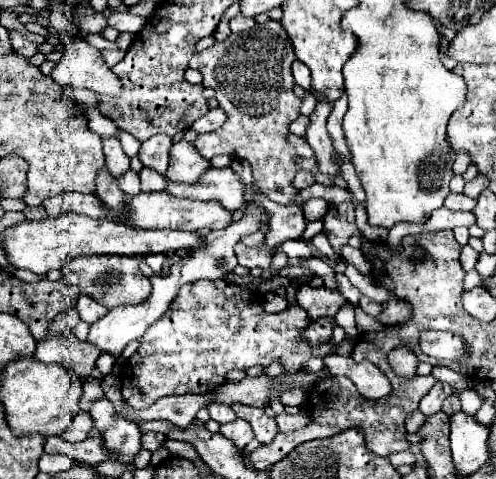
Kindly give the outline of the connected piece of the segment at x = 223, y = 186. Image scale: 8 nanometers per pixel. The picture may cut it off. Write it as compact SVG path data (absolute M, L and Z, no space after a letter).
M210 168L206 176L194 186L174 184L170 182L166 192L178 198L196 198L196 200L218 200L222 208L228 212L246 210L248 202L244 200L244 184L240 182L238 174L232 172L232 168Z

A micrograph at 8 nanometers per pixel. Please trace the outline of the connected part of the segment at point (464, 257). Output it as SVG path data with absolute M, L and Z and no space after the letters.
M463 246L460 253L460 263L465 271L474 269L478 260L479 254L470 246Z

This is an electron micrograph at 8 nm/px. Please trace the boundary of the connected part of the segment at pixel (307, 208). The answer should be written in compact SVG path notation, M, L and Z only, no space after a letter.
M310 198L306 204L302 204L302 210L304 210L304 218L312 222L324 216L324 212L328 210L328 204L322 198Z

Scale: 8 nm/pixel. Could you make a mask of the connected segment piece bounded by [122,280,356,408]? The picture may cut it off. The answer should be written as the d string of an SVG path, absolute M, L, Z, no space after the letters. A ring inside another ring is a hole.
M196 280L196 282L180 288L180 292L174 298L174 302L170 304L168 312L146 330L146 334L142 338L142 346L138 348L138 352L132 358L128 358L128 362L124 366L124 374L122 374L122 396L132 408L148 408L162 396L202 394L208 388L212 388L214 384L220 384L226 378L226 372L230 372L230 370L248 370L252 366L268 368L272 362L278 360L284 366L284 372L294 374L308 358L314 358L314 356L322 356L322 358L328 354L350 356L356 336L352 338L346 334L346 338L342 340L340 346L336 346L332 342L326 342L320 346L306 344L306 340L302 338L302 332L310 326L310 322L312 320L306 314L306 310L296 302L280 314L268 314L262 308L262 304L258 300L254 300L252 290L248 290L244 286L234 286L224 280L214 280L214 282ZM242 296L246 296L248 302L242 302L240 300Z

